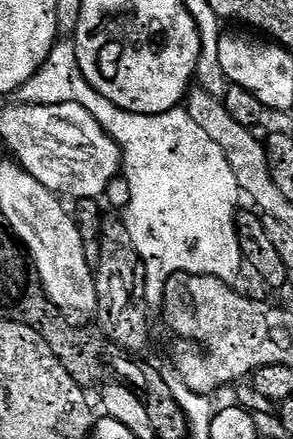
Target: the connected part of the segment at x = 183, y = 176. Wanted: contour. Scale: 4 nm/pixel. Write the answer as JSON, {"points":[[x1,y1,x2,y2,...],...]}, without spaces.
{"points":[[60,39,52,47,52,53,44,61,43,67,30,78,18,91,18,97,26,105,57,105,58,103,78,103,98,119,100,126,106,130,113,141,120,144,122,154,122,176,130,183,130,203,123,210,124,226,130,231,134,249,138,251,140,261,144,264,144,285,146,299,150,307,163,304,167,286,174,275,193,273,210,275,223,281,235,282,235,277,242,269,240,244,236,234,238,208,232,201,241,200,238,179,222,155,222,147,190,119,187,108,177,107,161,113,158,117,147,117,141,113,131,113,98,95,82,75,76,58,76,43,72,39]]}

